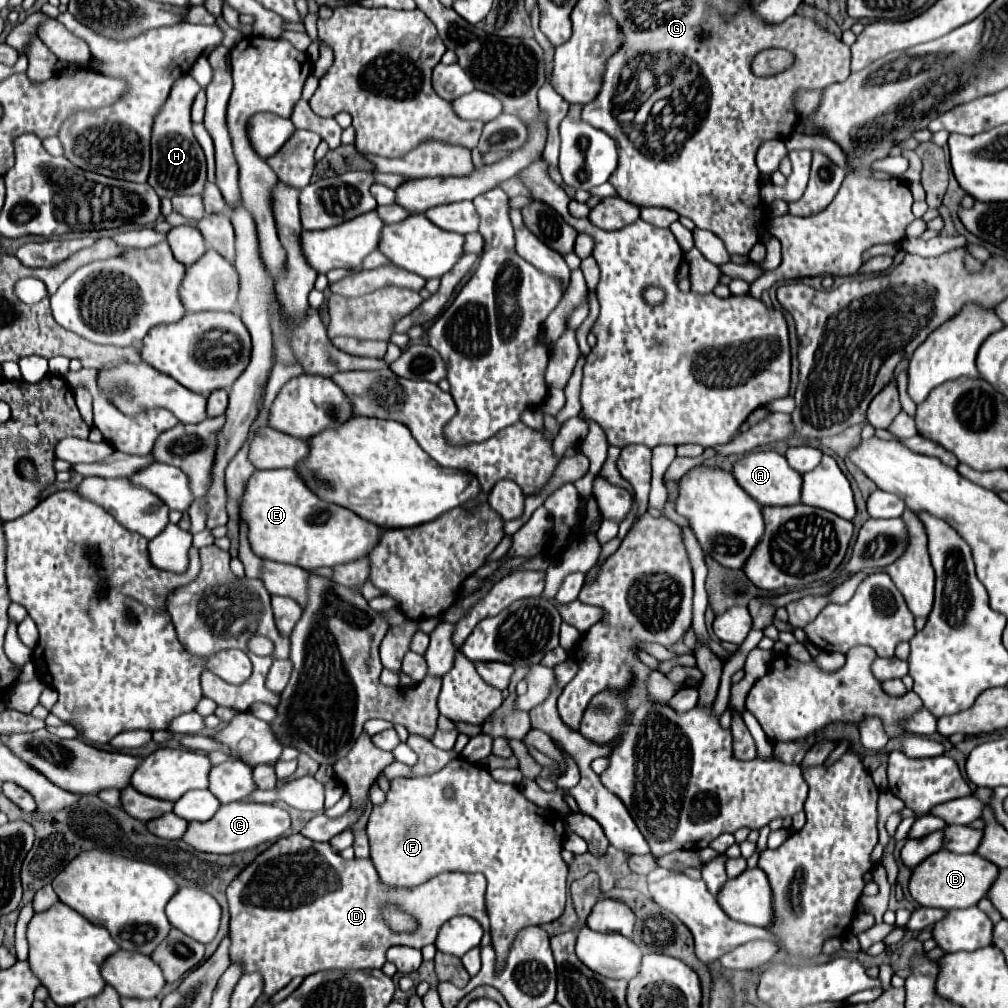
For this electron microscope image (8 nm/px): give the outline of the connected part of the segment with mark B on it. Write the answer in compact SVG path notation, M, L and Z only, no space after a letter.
M941 848L939 852L931 854L919 866L913 868L909 880L909 892L921 906L927 908L941 908L941 910L969 908L987 896L997 874L999 868L993 862L981 858L979 854L955 854L951 850Z

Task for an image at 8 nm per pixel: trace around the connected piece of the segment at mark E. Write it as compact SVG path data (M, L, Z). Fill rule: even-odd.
M257 470L247 482L241 514L249 524L251 548L259 558L293 564L303 570L365 558L381 540L377 524L317 498L297 470Z

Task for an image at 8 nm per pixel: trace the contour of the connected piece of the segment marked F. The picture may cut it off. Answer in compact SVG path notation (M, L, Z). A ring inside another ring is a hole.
M455 758L451 760L445 768L441 768L439 772L431 774L431 776L415 776L415 778L395 778L391 780L391 790L387 792L387 806L381 808L373 808L369 822L367 822L367 834L369 834L369 844L371 844L371 858L377 866L379 878L385 886L393 886L393 888L413 888L413 886L421 886L427 880L443 874L443 872L481 872L487 878L487 914L491 920L491 940L493 940L493 948L497 950L497 958L499 964L497 968L503 966L507 950L515 938L515 934L525 928L525 926L537 926L537 924L545 924L545 922L553 922L563 914L565 908L565 894L567 894L567 864L561 858L561 848L563 848L563 838L565 838L565 822L563 818L555 812L555 810L543 810L537 804L529 802L517 786L513 784L501 784L495 782L489 774L487 768L477 766L473 762L467 762L465 758ZM445 788L451 788L453 794L447 796Z

